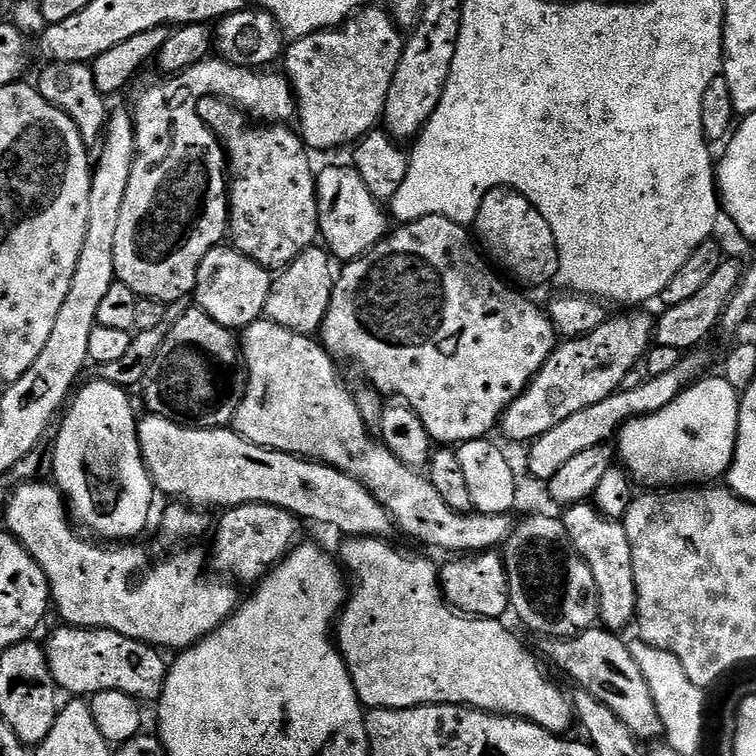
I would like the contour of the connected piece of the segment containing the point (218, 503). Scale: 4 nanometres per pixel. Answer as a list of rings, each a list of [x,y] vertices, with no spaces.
[[[231,427],[226,428],[190,428],[182,429],[182,452],[188,440],[188,497],[183,503],[201,510],[220,507],[220,510],[236,508],[240,504],[273,504],[285,508],[301,521],[313,520],[316,524],[325,524],[328,528],[337,528],[341,537],[371,536],[373,538],[391,537],[394,532],[392,515],[384,509],[382,502],[345,472],[332,468],[329,464],[313,462],[307,458],[292,456],[288,452],[275,452],[262,446],[254,446],[242,438]]]

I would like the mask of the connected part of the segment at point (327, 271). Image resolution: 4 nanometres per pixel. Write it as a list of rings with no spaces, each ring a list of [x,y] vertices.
[[[313,246],[307,248],[294,263],[288,265],[287,268],[283,269],[273,279],[270,298],[264,307],[267,319],[273,320],[278,326],[288,328],[291,332],[303,332],[305,334],[319,333],[320,326],[324,323],[324,319],[328,313],[330,298],[332,297],[332,286],[334,283],[334,268],[332,272],[332,264],[334,265],[333,257],[323,247]]]

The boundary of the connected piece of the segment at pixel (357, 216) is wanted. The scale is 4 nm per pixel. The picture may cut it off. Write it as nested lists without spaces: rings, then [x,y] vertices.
[[[351,166],[319,169],[316,177],[316,201],[320,236],[325,240],[323,243],[327,251],[337,261],[357,260],[380,243],[390,231],[389,213],[380,209],[383,208],[381,201],[376,200],[370,190],[366,190],[366,182],[362,182],[362,178]]]

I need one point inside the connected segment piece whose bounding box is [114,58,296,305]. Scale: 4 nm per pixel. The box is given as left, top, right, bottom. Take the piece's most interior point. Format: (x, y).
(176, 208)

